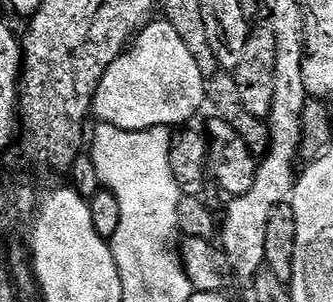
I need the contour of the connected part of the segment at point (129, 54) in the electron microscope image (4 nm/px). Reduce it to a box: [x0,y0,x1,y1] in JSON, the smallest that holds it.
[92,18,205,130]

